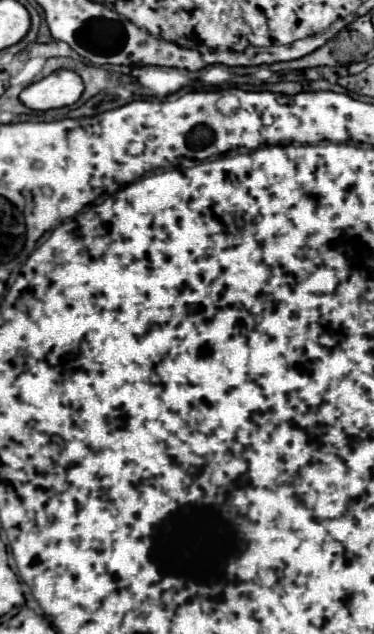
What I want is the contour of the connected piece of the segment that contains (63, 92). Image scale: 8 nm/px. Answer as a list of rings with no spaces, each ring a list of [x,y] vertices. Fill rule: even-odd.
[[[56,70],[50,76],[26,86],[20,102],[30,110],[50,110],[74,104],[82,96],[82,78],[72,70]]]

